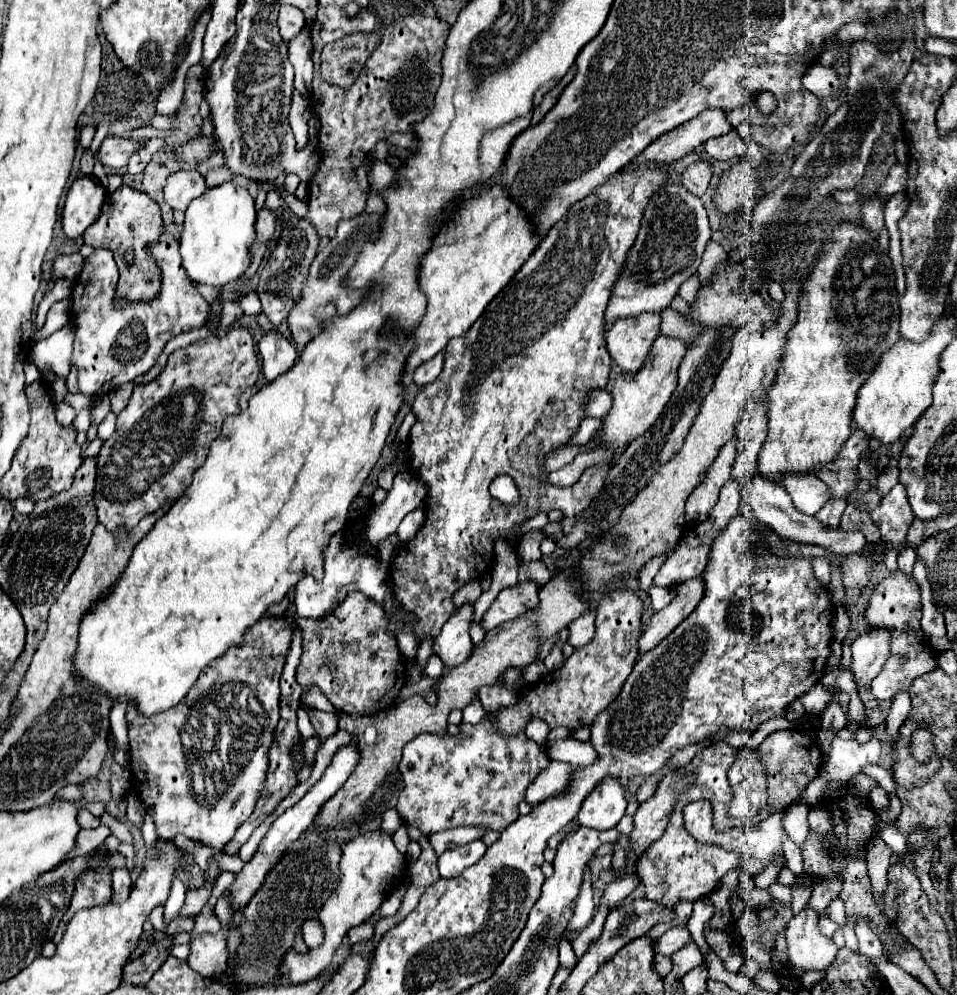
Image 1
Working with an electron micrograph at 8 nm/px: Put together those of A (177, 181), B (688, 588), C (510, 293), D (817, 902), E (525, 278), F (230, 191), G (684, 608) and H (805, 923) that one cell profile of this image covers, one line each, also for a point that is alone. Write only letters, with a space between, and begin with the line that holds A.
A
B G
C E
D
F
H

